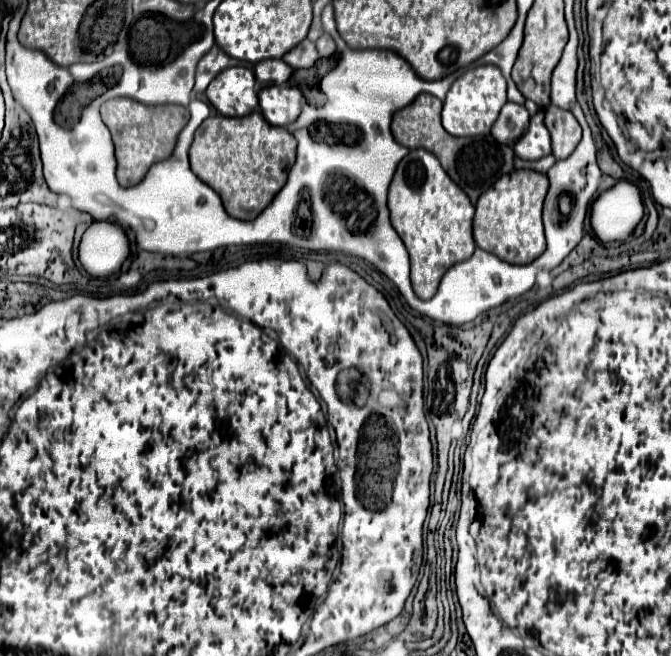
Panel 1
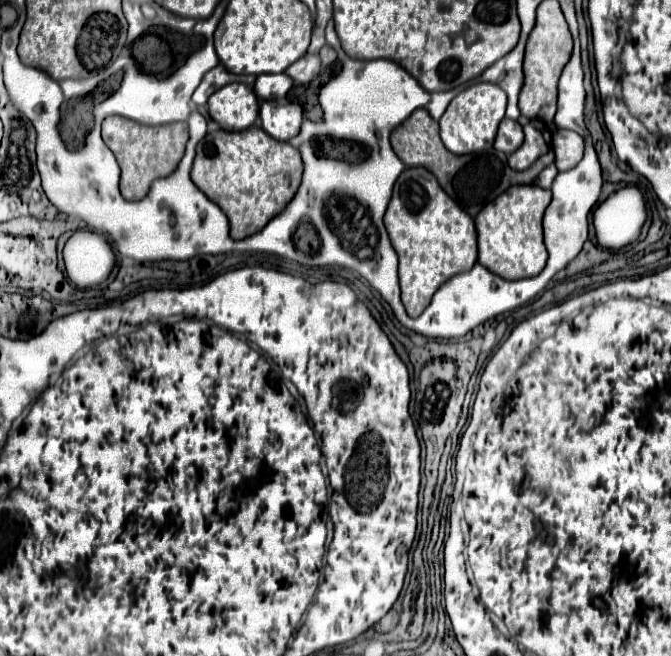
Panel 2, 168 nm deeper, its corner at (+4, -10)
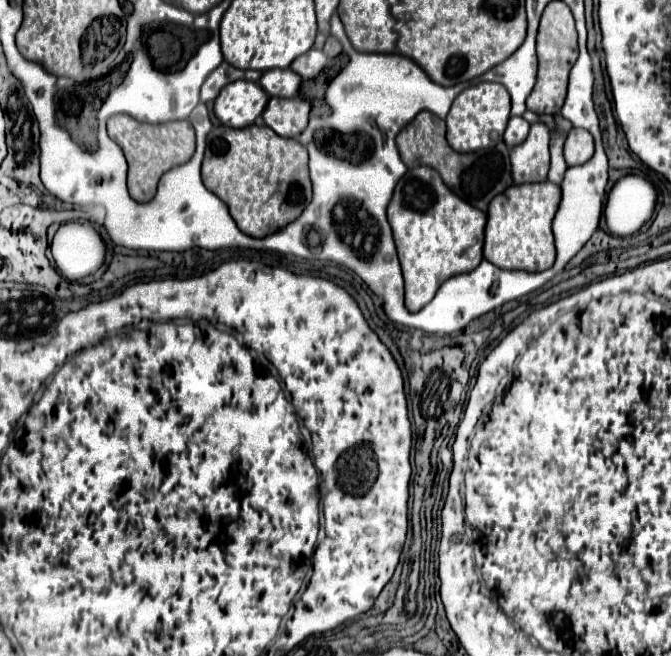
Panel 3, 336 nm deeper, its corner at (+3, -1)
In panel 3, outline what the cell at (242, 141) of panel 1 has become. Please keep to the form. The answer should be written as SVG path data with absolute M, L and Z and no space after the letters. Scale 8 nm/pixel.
M269 126L213 128L207 136L203 160L203 184L219 196L239 230L253 238L265 238L297 220L313 198L307 148L293 138L281 138Z

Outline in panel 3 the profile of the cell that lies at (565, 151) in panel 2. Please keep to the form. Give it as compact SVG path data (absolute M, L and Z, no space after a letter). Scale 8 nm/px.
M571 128L565 142L565 160L569 166L585 164L595 154L593 136L583 128Z

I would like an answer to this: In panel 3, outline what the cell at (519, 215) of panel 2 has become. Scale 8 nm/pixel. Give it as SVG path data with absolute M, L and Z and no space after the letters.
M545 180L543 184L519 184L509 186L503 194L495 196L487 210L485 228L485 260L503 270L543 272L555 262L555 244L551 222L561 202L561 190L557 184Z

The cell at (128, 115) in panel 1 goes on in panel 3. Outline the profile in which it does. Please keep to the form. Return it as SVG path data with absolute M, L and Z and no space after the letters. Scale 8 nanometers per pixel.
M117 114L109 118L107 132L121 146L127 158L127 164L129 164L127 186L129 186L131 198L137 202L151 200L155 196L159 178L167 170L189 162L195 152L195 130L187 120L167 122L167 124L143 124L127 114Z

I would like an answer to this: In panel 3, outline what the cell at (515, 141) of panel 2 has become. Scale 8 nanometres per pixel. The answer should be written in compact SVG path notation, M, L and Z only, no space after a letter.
M511 118L509 124L507 124L507 130L505 130L505 144L509 148L521 144L529 134L529 122L523 120L523 118Z

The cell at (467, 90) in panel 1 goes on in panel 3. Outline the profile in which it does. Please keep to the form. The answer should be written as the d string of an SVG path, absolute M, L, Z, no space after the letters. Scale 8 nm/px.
M481 82L463 90L447 114L447 140L455 152L475 152L491 148L503 140L503 132L511 118L511 100L505 86Z

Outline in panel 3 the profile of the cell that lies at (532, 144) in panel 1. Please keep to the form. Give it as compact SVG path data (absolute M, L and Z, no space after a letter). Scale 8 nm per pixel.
M533 124L527 140L511 148L513 184L545 182L549 172L549 130L545 124Z

